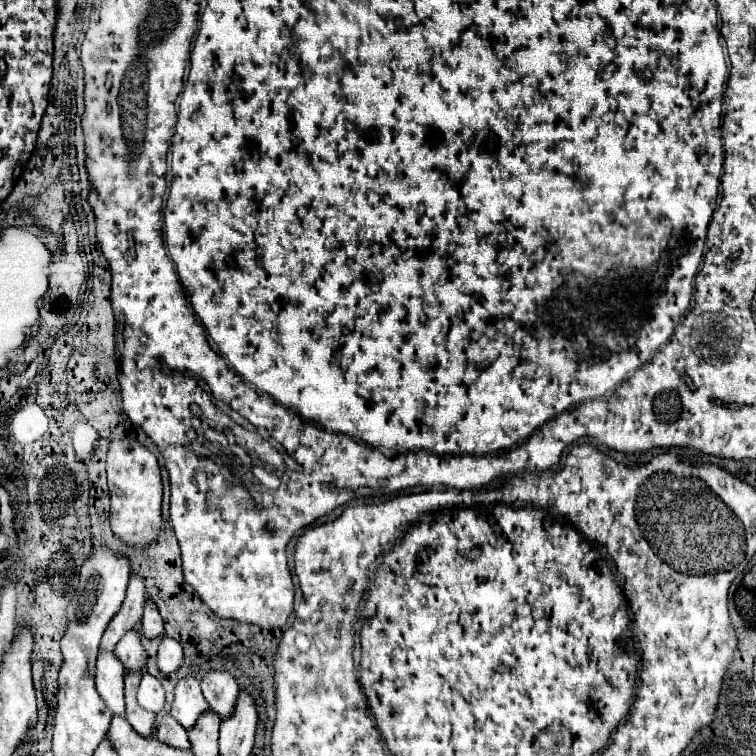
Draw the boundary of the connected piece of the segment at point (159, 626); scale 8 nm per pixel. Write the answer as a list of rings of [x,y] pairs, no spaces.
[[[145,603],[145,615],[143,615],[143,635],[147,639],[155,639],[163,633],[163,619],[155,607],[155,603]]]

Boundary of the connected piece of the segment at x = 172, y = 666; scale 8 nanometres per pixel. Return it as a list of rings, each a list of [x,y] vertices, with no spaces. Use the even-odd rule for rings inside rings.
[[[165,637],[159,645],[159,653],[157,653],[157,663],[163,675],[173,675],[177,673],[177,669],[181,667],[183,661],[183,647],[179,641],[173,641],[169,637]]]

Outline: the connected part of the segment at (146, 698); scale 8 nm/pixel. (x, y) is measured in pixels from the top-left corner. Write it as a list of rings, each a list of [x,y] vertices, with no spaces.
[[[145,673],[141,677],[141,685],[139,685],[139,693],[137,693],[137,701],[143,709],[159,713],[165,707],[165,689],[161,687],[159,679]]]

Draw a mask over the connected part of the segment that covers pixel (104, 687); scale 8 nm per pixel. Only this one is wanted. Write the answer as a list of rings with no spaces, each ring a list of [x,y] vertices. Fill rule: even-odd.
[[[101,651],[97,657],[97,673],[95,673],[95,687],[103,697],[109,711],[115,715],[125,715],[125,701],[123,701],[123,677],[125,671],[115,659],[113,653]]]

